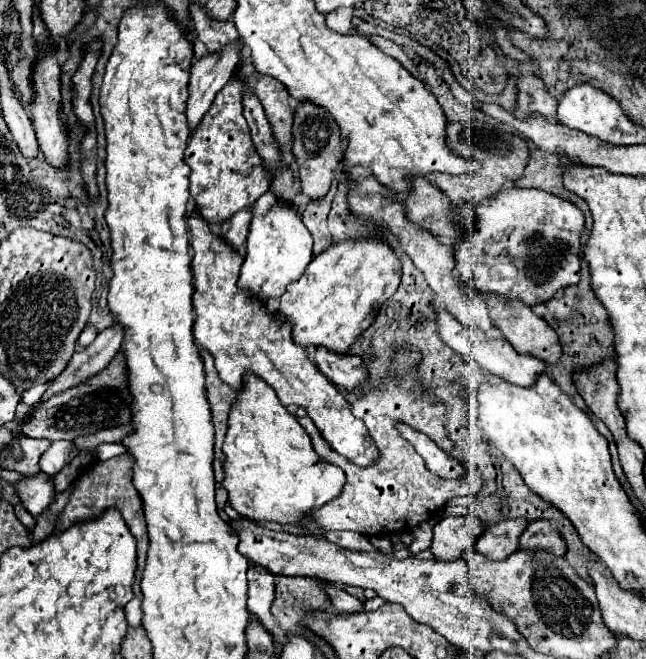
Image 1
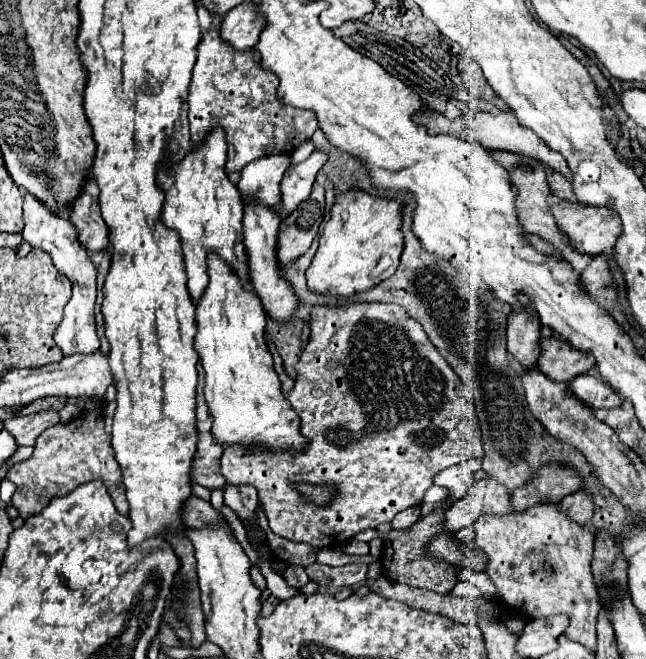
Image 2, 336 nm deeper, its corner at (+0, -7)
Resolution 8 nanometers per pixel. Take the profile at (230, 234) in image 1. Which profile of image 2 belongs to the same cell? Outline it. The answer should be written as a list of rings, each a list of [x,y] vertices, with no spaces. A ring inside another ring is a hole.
[[[264,156],[250,162],[242,178],[238,182],[238,190],[242,194],[244,204],[248,206],[250,200],[260,200],[260,204],[268,204],[268,208],[280,202],[280,182],[290,166],[290,156]]]

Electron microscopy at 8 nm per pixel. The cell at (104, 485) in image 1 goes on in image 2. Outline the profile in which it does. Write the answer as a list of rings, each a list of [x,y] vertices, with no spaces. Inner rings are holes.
[[[102,408],[82,412],[78,418],[70,420],[68,424],[56,424],[42,432],[42,436],[34,444],[34,454],[26,462],[14,464],[8,470],[6,478],[18,486],[16,494],[12,496],[12,506],[20,512],[20,518],[30,518],[42,512],[52,498],[70,494],[76,486],[86,484],[90,480],[104,480],[108,492],[114,500],[114,506],[120,514],[128,514],[126,492],[122,486],[122,472],[114,460],[114,452],[110,446],[110,436],[104,432],[104,418]]]

